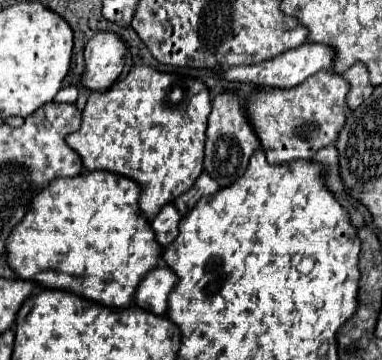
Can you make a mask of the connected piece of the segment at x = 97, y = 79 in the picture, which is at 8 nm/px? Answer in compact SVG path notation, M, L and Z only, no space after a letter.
M97 32L83 52L85 70L81 74L81 84L91 92L109 90L121 76L127 54L129 48L119 36L111 32Z

